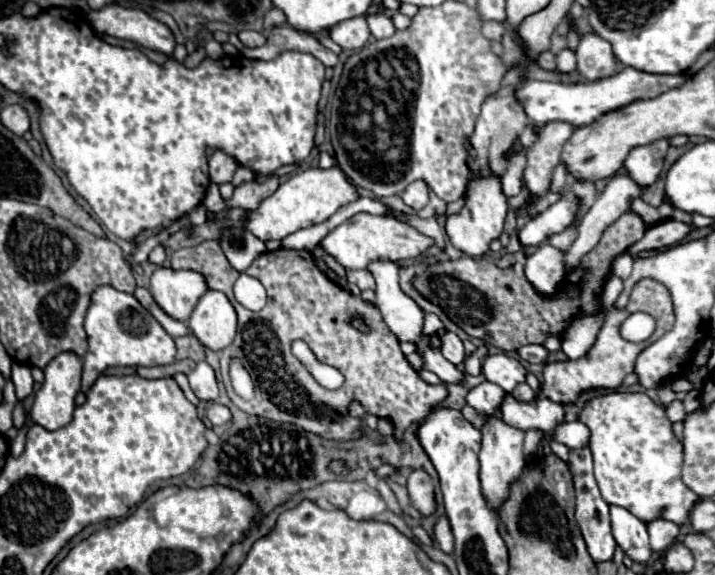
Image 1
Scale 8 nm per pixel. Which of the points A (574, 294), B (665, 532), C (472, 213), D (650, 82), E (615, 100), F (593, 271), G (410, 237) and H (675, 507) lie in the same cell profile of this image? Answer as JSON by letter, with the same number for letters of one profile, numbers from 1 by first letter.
{"A":1,"B":2,"C":3,"D":4,"E":4,"F":1,"G":5,"H":6}

